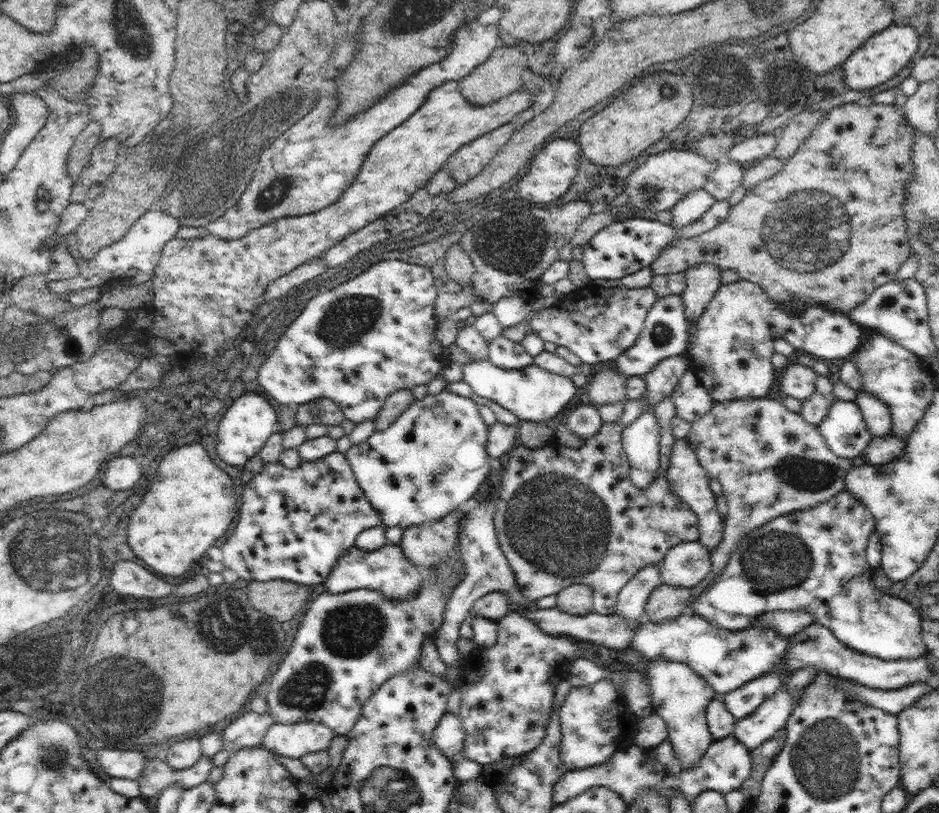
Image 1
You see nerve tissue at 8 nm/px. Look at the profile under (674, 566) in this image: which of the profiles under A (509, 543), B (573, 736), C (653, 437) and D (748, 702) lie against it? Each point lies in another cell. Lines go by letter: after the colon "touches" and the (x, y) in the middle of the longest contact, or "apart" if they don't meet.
A: touches (674, 545)
B: apart
C: apart
D: apart

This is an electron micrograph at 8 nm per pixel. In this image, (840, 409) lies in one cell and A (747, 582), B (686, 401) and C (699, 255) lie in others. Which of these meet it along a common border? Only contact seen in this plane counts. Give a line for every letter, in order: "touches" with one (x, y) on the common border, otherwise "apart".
A: apart
B: apart
C: apart

